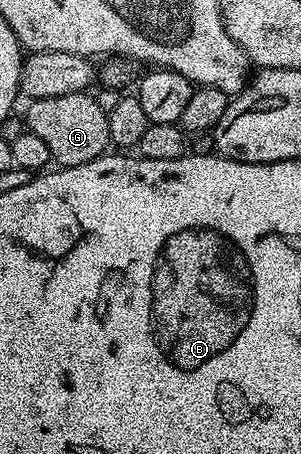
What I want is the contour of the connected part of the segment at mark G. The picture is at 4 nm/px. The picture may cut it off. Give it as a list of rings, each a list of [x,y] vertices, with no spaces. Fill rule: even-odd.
[[[92,93],[34,98],[28,105],[25,112],[23,111],[24,125],[31,132],[35,132],[35,136],[41,137],[46,142],[53,162],[58,167],[87,164],[100,158],[110,149],[107,111],[99,108],[97,99]]]

